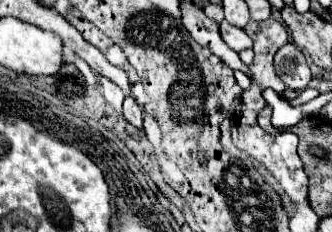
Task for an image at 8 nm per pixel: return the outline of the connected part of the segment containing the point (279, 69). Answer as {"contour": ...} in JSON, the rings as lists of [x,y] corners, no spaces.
{"contour":[[[294,43],[284,45],[276,53],[274,67],[276,67],[276,73],[280,75],[280,79],[290,89],[296,89],[296,91],[306,89],[310,79],[312,79],[312,73],[310,73],[310,67],[306,63],[306,57],[304,57],[304,53]]]}

